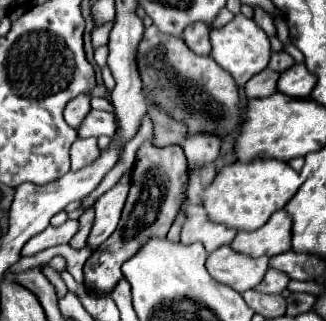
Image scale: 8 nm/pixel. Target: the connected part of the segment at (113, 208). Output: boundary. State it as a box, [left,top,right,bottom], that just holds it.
[87,172,131,248]

